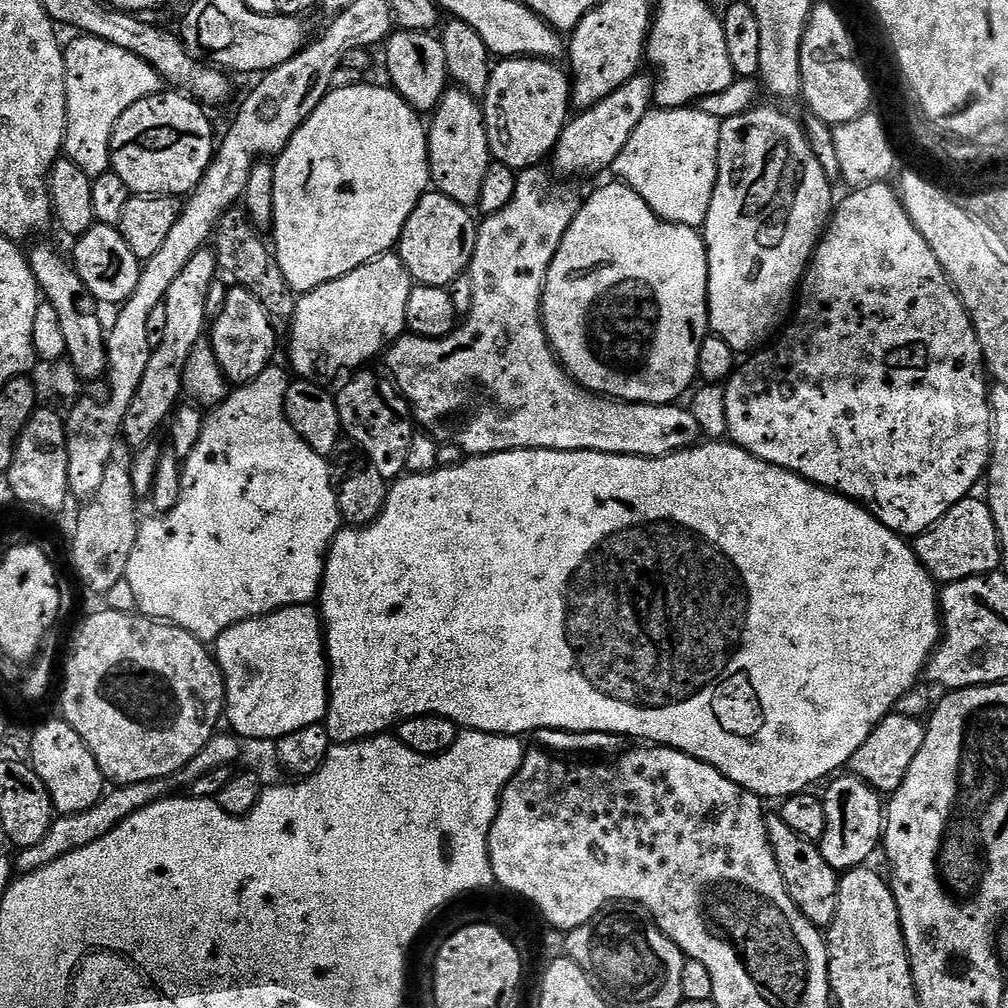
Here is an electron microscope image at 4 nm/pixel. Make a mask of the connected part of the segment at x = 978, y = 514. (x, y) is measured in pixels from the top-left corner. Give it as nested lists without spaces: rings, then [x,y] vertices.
[[[983,499],[960,500],[933,528],[915,537],[914,551],[920,565],[941,585],[953,584],[971,576],[986,576],[1001,567],[1000,539],[992,512]]]

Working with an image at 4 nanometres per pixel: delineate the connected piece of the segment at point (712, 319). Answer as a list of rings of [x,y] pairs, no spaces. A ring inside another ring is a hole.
[[[755,106],[748,112],[744,112],[738,117],[730,117],[721,123],[720,141],[718,142],[718,174],[702,235],[704,244],[708,247],[708,323],[711,331],[715,335],[721,336],[731,346],[733,352],[737,354],[751,353],[757,346],[765,343],[763,340],[772,331],[775,333],[781,327],[782,321],[785,319],[783,308],[788,303],[788,307],[793,303],[800,287],[800,281],[804,279],[804,273],[808,271],[808,261],[811,260],[812,253],[815,252],[821,236],[824,235],[824,229],[828,227],[829,219],[833,215],[832,192],[834,192],[834,186],[827,180],[826,174],[818,164],[818,159],[814,156],[814,151],[808,145],[804,125],[799,119],[796,121],[794,117],[787,116],[780,108]]]

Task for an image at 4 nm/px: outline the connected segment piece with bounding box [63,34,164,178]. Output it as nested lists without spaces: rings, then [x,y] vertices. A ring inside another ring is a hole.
[[[74,36],[63,49],[67,100],[67,132],[63,151],[67,159],[95,178],[111,167],[110,138],[118,118],[135,102],[163,91],[164,81],[149,63],[97,36]]]

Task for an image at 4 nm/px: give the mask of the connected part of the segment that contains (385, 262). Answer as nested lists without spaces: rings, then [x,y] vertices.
[[[395,251],[374,258],[358,270],[350,270],[334,282],[326,282],[297,299],[290,333],[300,343],[292,352],[292,368],[299,379],[328,382],[343,368],[359,369],[367,360],[405,335],[406,302],[414,287],[412,276]]]

